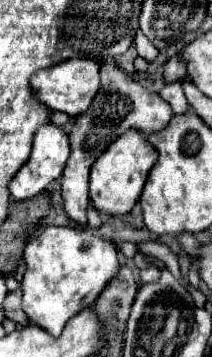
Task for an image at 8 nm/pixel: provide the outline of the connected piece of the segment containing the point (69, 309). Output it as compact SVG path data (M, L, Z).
M43 226L25 248L23 310L29 320L53 336L59 336L69 318L93 304L99 294L117 278L121 252L111 238L99 238L81 226Z

